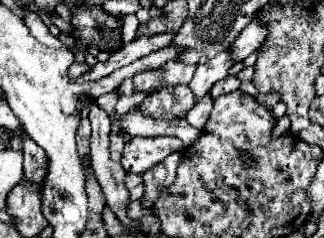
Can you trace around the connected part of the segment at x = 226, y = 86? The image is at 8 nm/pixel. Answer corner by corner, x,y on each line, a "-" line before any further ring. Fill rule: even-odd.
236,76
226,77
216,82
210,90
211,98
214,101
220,95
232,93
239,89
241,81

